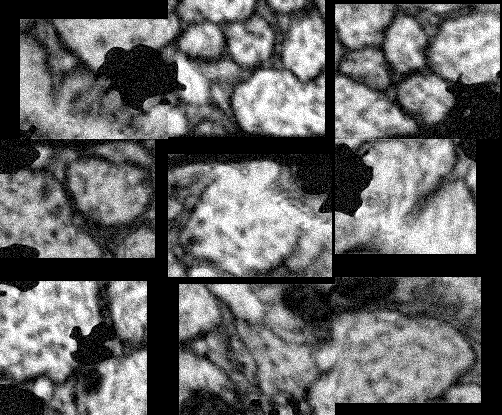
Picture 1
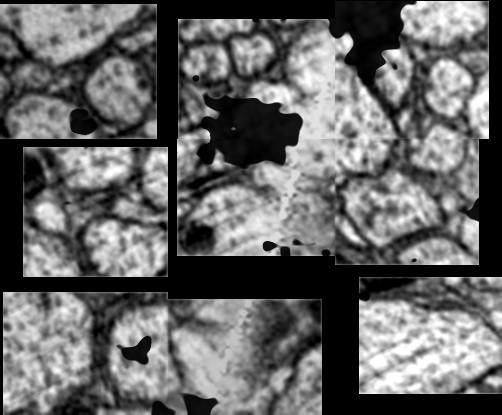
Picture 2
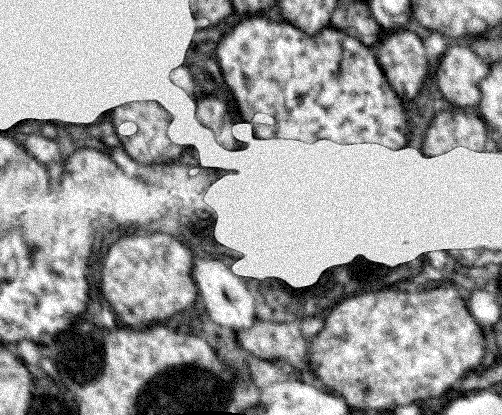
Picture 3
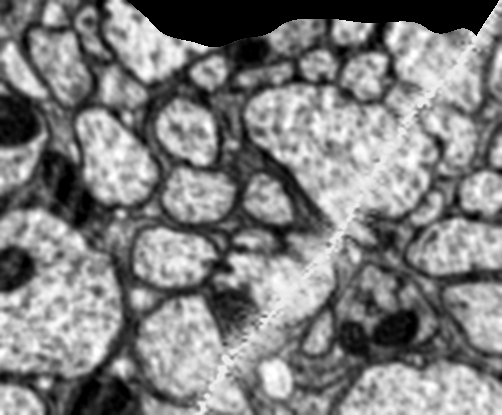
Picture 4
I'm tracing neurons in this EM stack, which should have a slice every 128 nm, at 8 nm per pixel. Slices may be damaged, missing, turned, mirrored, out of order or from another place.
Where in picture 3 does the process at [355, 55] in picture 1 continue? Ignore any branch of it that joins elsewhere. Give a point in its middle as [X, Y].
[356, 19]

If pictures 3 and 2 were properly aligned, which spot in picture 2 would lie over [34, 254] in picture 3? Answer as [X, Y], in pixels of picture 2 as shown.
[45, 330]

